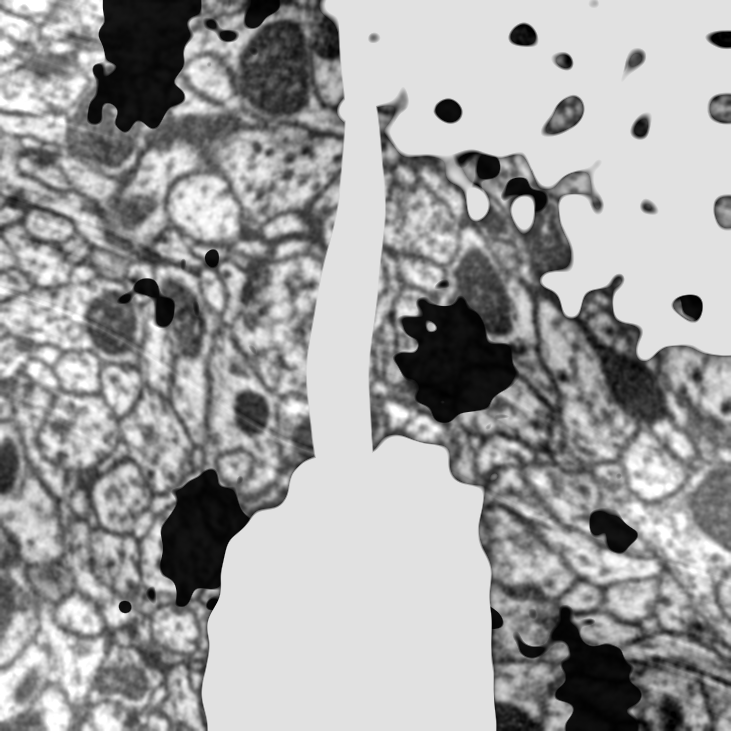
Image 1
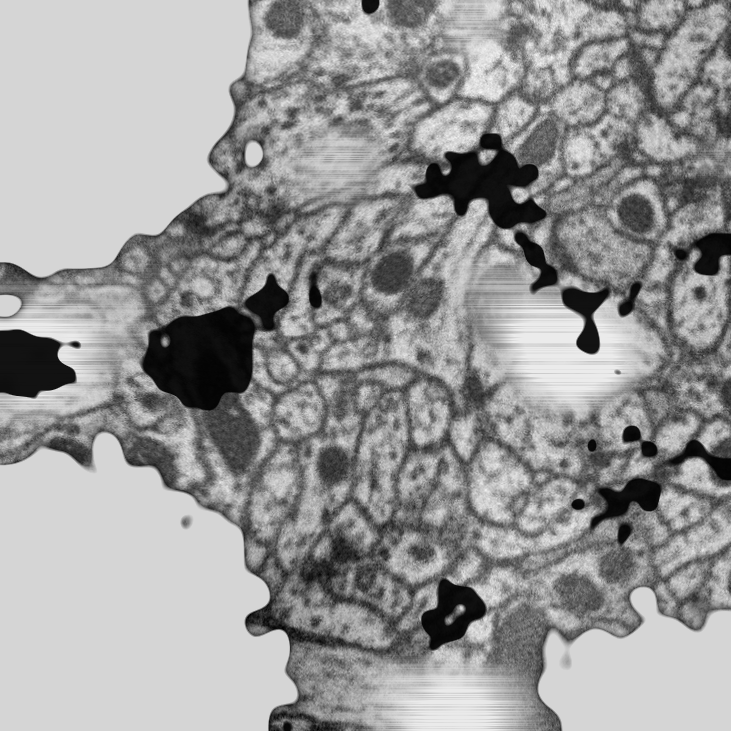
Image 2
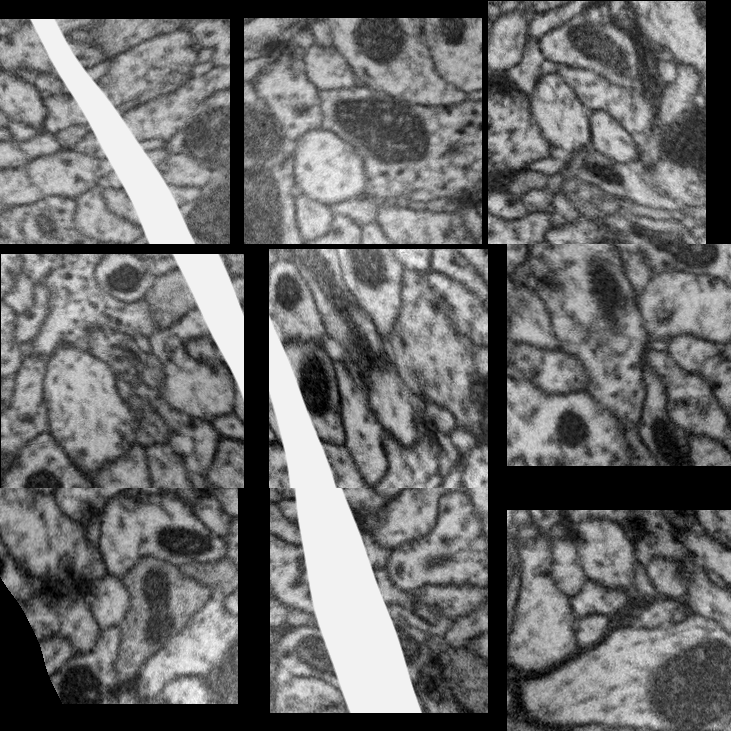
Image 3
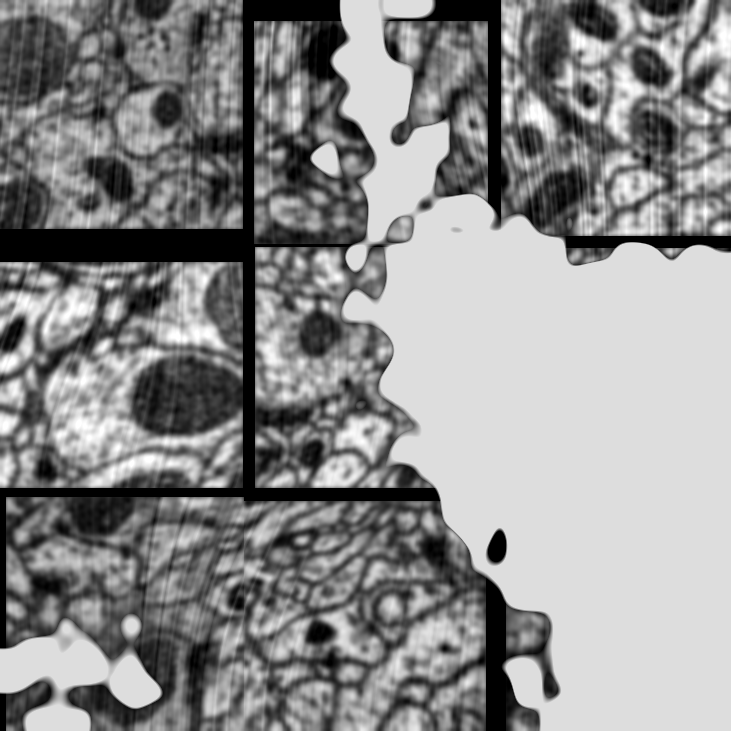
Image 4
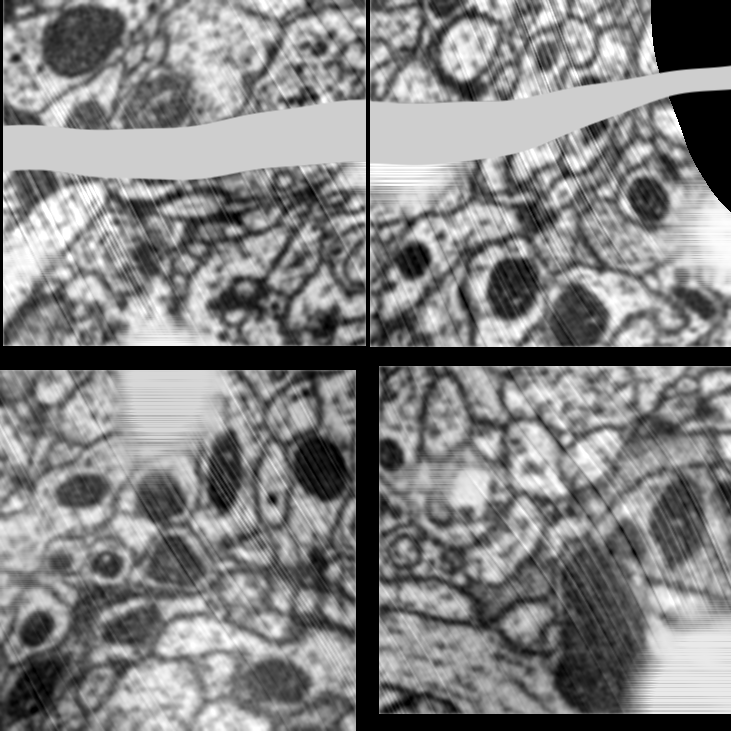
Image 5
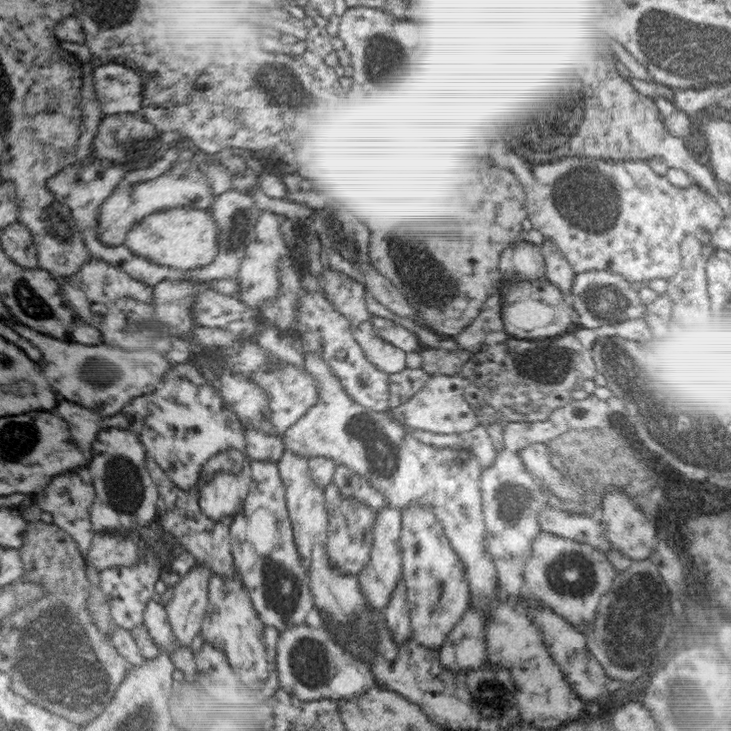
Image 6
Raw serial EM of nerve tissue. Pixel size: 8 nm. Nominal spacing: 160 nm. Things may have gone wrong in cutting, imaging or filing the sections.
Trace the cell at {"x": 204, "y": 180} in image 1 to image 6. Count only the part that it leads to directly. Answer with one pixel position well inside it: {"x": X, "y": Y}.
{"x": 182, "y": 239}

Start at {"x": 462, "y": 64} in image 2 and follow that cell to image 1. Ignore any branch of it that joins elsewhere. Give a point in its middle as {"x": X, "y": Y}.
{"x": 209, "y": 76}

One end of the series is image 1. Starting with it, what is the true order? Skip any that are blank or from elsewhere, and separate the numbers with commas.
1, 3, 2, 5, 4, 6

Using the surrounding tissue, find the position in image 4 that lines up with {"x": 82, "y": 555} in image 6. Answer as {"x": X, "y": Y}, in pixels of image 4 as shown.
{"x": 141, "y": 579}

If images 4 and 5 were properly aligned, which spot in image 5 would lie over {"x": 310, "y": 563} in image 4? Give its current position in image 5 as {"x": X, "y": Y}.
{"x": 251, "y": 245}

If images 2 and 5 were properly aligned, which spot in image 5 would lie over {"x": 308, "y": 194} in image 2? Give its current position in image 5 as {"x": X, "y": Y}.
{"x": 345, "y": 173}

